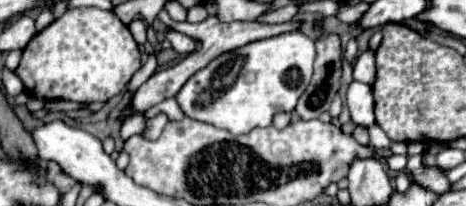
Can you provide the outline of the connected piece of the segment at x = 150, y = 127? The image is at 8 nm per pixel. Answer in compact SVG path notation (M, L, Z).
M158 114L154 118L146 118L144 132L140 136L144 136L146 140L158 140L166 124L168 124L168 116L166 114Z

